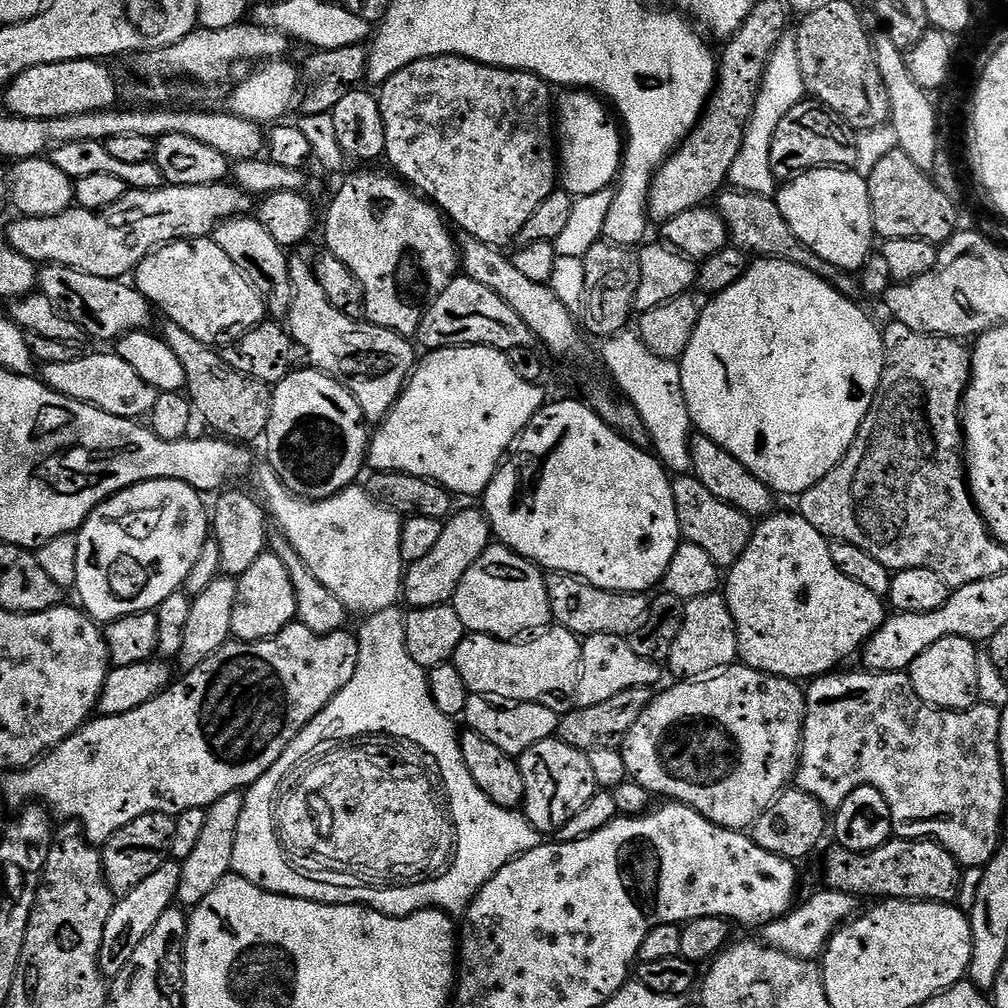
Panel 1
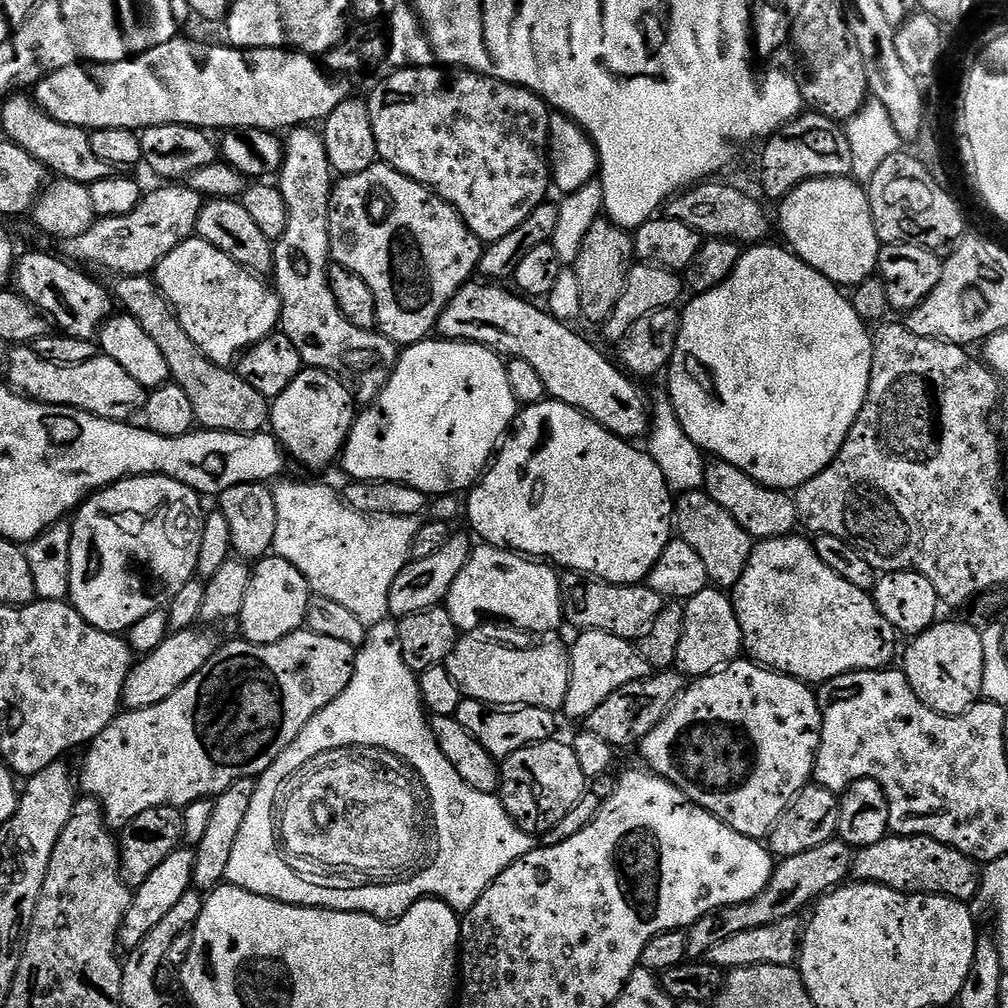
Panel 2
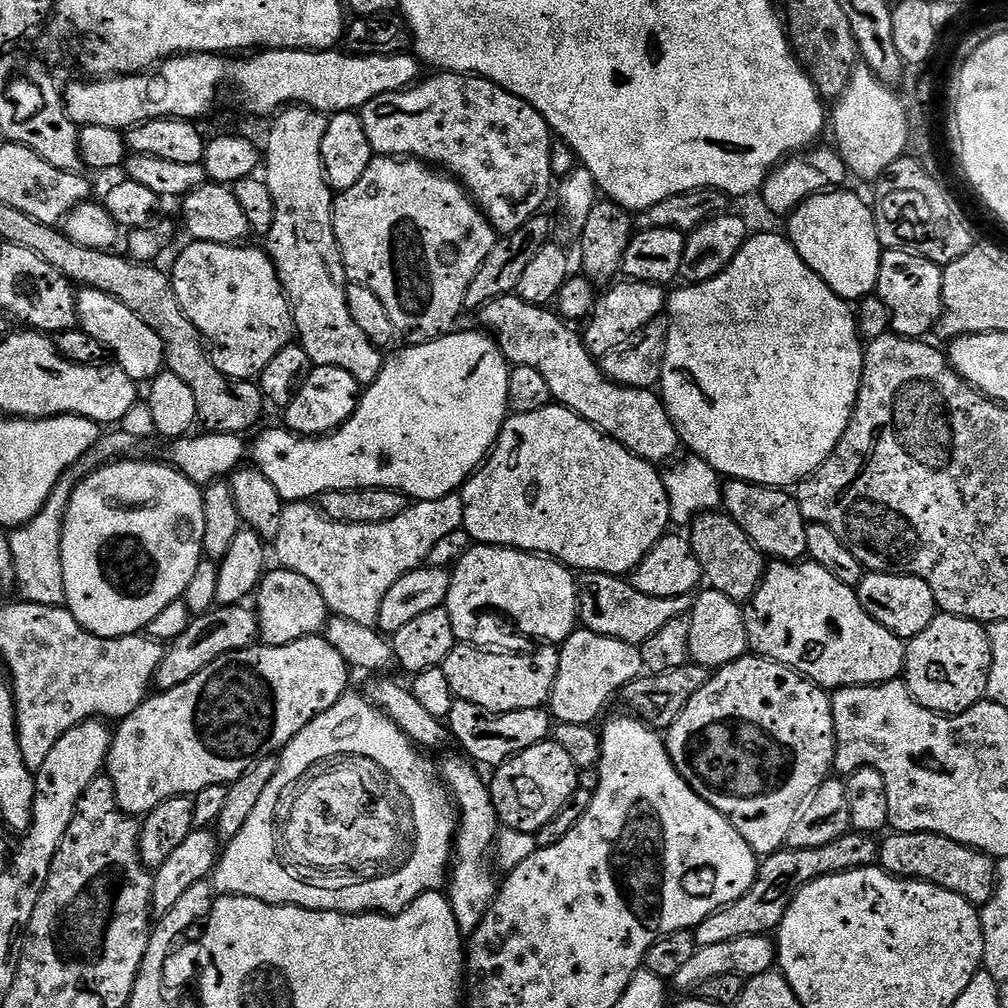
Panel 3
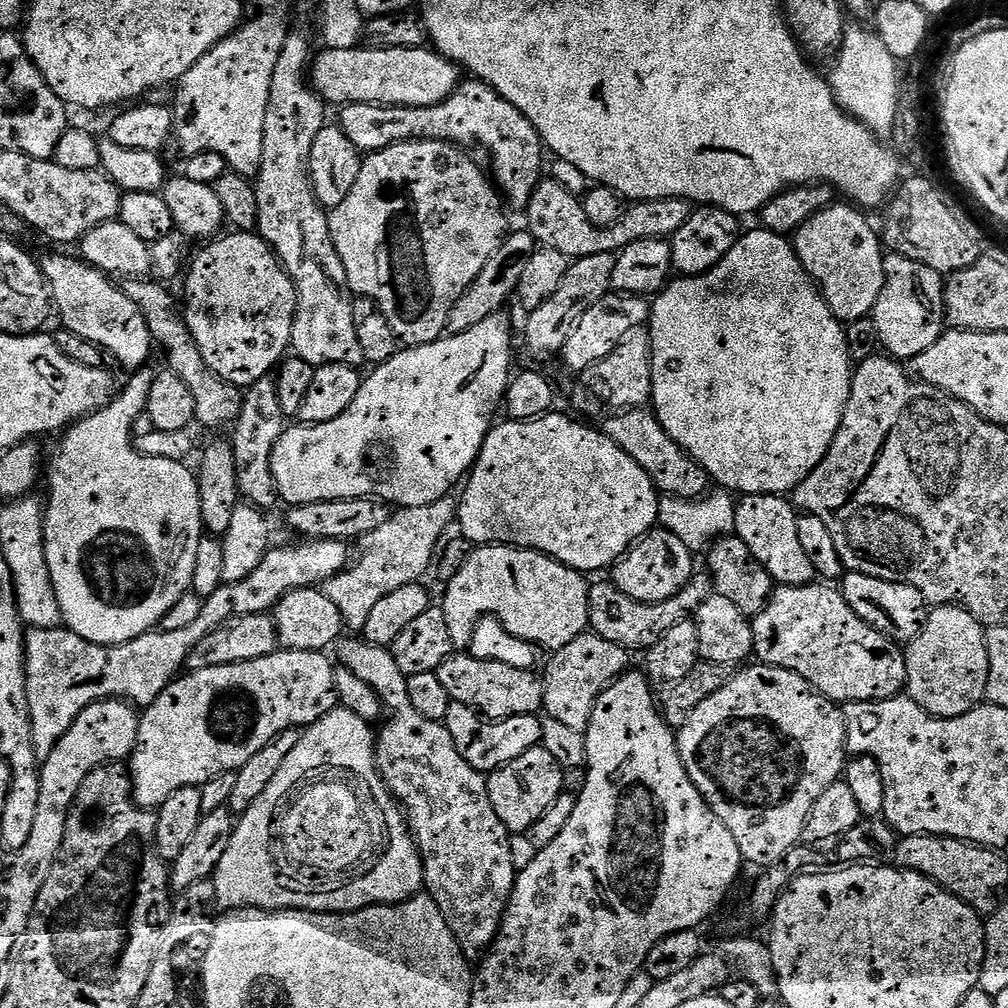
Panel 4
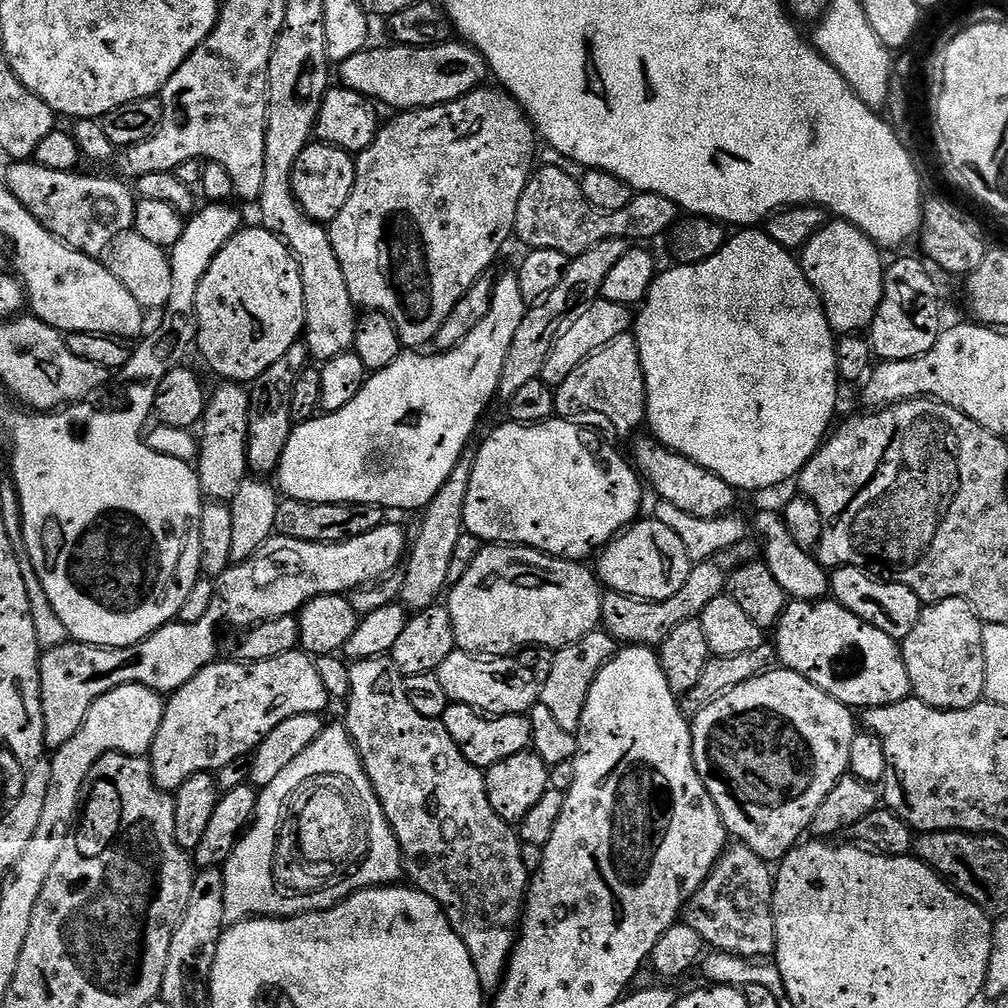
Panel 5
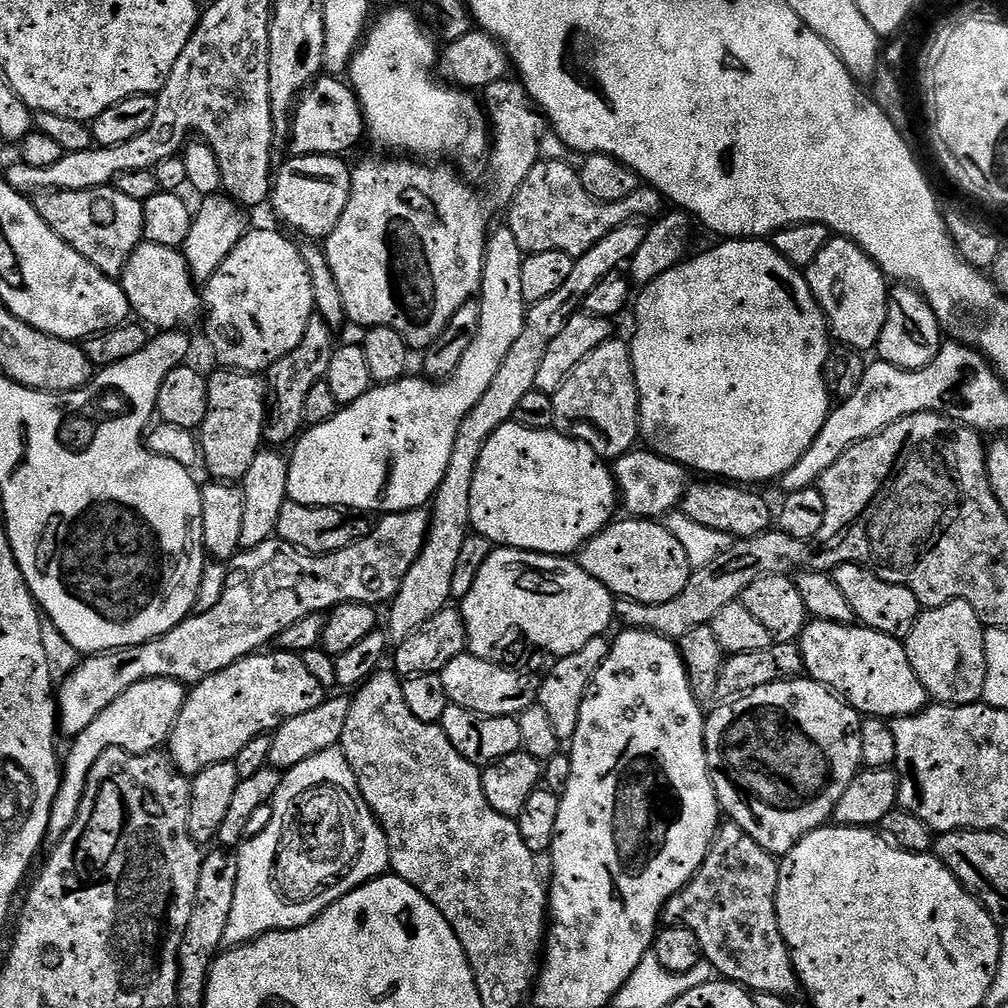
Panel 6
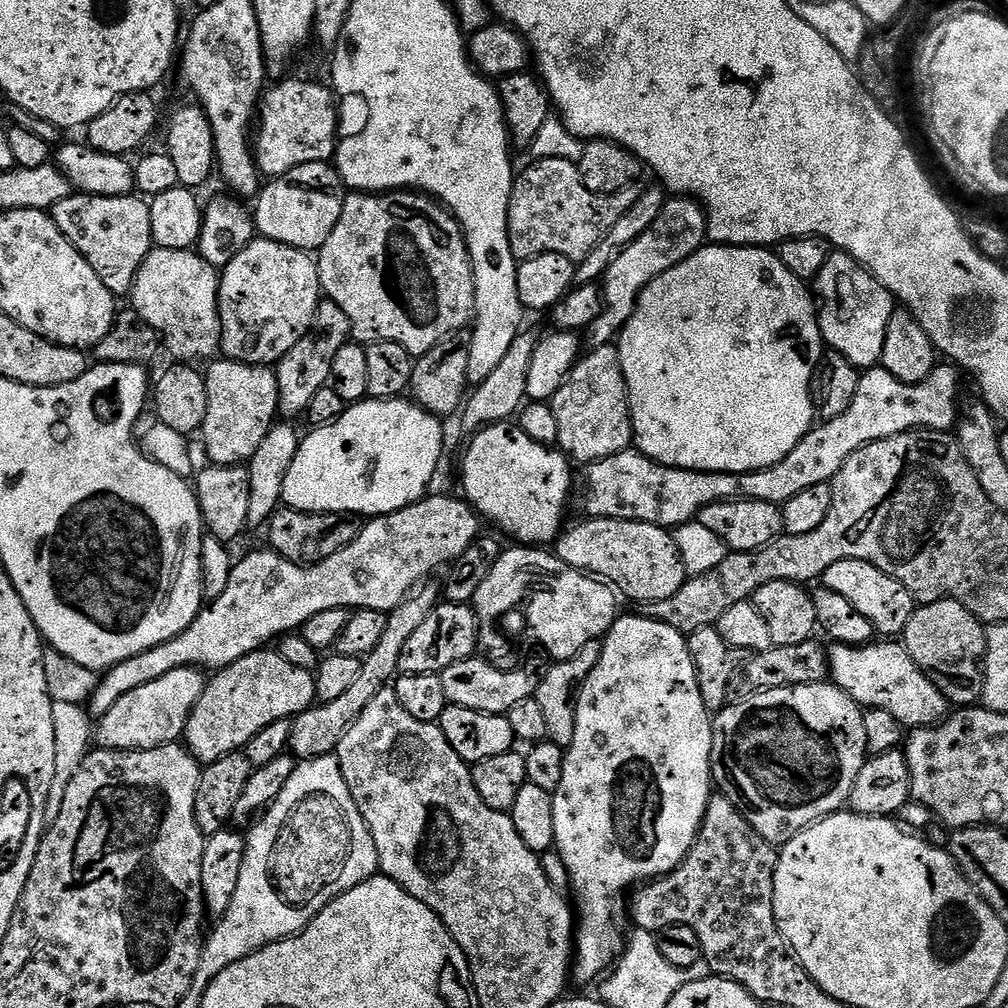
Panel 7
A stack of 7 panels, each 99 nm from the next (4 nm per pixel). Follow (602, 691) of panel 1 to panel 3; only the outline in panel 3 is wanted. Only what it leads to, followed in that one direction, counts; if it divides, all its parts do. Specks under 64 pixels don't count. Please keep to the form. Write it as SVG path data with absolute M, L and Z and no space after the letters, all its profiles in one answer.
M585 627L569 634L559 645L558 651L558 678L554 678L552 687L550 715L553 721L562 724L595 725L600 711L644 672L642 654L637 645L594 634Z

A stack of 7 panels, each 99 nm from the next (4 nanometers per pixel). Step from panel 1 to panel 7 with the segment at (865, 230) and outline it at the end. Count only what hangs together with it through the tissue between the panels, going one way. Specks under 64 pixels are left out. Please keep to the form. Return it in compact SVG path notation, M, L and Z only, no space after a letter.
M839 250L829 255L826 266L822 266L817 274L814 292L818 297L820 333L825 345L831 351L842 354L846 362L858 369L877 367L884 353L890 318L898 310L892 293L882 287L853 256Z

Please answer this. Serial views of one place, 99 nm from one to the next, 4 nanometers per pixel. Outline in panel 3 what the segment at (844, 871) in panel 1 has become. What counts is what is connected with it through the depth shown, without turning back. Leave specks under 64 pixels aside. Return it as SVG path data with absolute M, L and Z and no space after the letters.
M898 832L880 840L879 867L901 880L924 880L942 886L977 906L989 904L996 893L998 864L993 857L933 832Z

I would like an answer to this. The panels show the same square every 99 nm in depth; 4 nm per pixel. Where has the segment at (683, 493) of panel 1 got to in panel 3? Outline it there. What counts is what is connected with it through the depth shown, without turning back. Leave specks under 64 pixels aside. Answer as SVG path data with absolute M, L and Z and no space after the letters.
M717 510L704 512L697 520L692 521L690 531L692 531L690 533L692 549L700 563L700 570L707 587L711 591L726 594L726 598L737 602L751 601L764 577L766 557L763 552L758 551L750 538L746 538L746 530L742 530L742 526L738 526L738 522L734 522L734 518L730 518L727 512Z

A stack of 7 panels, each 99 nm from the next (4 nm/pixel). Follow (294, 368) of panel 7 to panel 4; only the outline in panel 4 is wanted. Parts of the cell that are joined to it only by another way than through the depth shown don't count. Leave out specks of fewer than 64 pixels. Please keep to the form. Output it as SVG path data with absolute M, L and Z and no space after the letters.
M266 375L244 392L244 406L240 419L231 429L230 443L234 454L234 470L238 470L238 490L247 503L256 508L271 510L281 503L280 491L272 469L274 446L282 438L286 427L286 417L278 403L278 386L271 375Z

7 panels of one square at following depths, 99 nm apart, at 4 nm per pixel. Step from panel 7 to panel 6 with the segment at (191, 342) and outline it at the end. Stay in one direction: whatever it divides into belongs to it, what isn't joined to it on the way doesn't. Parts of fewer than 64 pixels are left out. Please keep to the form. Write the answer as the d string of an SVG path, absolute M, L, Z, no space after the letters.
M141 242L130 254L118 283L124 288L129 309L135 315L137 312L141 316L137 317L153 329L176 330L195 320L197 323L201 315L202 296L189 277L188 263L179 248Z

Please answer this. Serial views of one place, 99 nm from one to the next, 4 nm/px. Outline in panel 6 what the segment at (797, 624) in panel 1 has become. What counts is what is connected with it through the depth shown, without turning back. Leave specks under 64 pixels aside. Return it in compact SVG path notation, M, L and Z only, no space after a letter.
M809 619L804 626L804 633L798 641L804 672L819 684L825 684L832 689L840 699L846 701L851 708L856 709L864 718L879 718L893 721L899 716L912 716L920 712L929 703L927 690L918 682L918 674L908 661L908 655L903 643L895 636L887 636L873 628L866 628L859 623L839 624L829 620Z

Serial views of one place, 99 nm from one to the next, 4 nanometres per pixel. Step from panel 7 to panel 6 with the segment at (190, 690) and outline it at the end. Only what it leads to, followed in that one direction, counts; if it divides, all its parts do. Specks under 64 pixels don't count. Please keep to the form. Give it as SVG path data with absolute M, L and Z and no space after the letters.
M154 678L138 682L114 698L114 702L110 702L110 706L106 706L106 710L102 710L102 714L98 714L98 718L94 718L94 722L90 722L90 726L86 726L86 730L82 730L82 734L69 743L72 745L68 748L68 757L63 757L60 785L50 810L49 841L61 840L66 830L74 826L74 818L78 814L78 806L82 802L84 787L94 762L98 762L98 758L102 758L102 754L111 748L139 753L163 749L168 743L174 722L178 722L185 695L185 685L179 680Z

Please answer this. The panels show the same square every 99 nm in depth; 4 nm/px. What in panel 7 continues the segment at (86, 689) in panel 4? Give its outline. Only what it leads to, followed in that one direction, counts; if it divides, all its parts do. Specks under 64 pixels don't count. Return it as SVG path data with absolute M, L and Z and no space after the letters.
M425 495L424 499L419 500L417 504L391 512L389 516L371 517L358 534L358 538L350 542L350 546L338 550L338 554L330 554L330 558L317 564L295 564L271 550L252 552L241 560L239 557L232 565L230 586L226 586L226 594L222 594L222 598L211 601L207 606L201 607L196 621L182 634L170 638L170 642L154 646L142 654L134 654L134 658L126 658L126 662L109 668L103 673L99 677L99 684L91 699L86 704L87 711L96 718L105 716L110 706L118 702L118 698L130 694L130 690L138 690L138 686L146 686L146 682L154 682L154 678L162 678L162 674L170 674L170 670L179 668L219 670L230 666L238 662L238 658L248 656L251 652L261 651L265 646L271 645L268 643L272 639L275 641L285 634L303 629L304 623L314 618L314 614L322 614L322 610L365 608L379 612L393 612L403 600L412 595L417 585L431 577L428 576L431 572L436 571L443 564L448 566L462 558L462 554L466 554L466 550L476 541L476 537L481 535L481 517L467 500L432 495Z

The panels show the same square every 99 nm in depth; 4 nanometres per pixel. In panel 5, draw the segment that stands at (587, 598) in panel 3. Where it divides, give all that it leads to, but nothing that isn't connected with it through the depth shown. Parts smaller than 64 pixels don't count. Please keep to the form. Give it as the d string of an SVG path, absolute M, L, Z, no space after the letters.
M749 545L730 546L730 550L722 550L709 560L693 563L690 578L686 578L686 586L674 594L669 600L636 600L633 596L605 591L600 598L600 622L603 631L612 635L624 646L659 646L681 622L699 620L702 610L714 602L714 598L725 595L728 579L732 573L745 563Z

